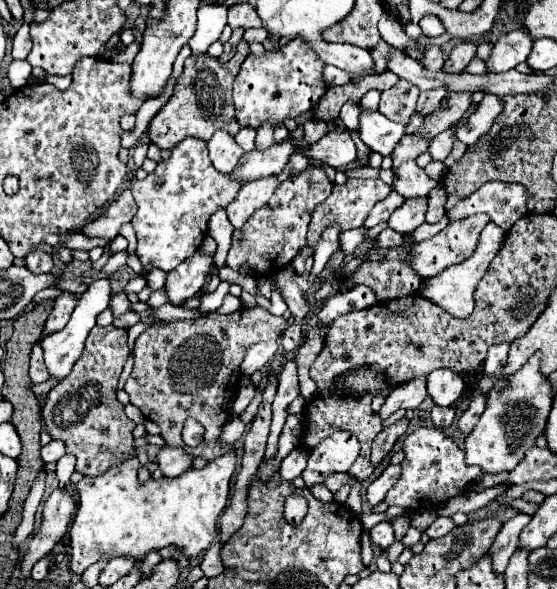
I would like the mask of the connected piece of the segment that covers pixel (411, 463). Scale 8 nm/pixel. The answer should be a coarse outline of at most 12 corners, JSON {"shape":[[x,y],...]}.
{"shape":[[439,429],[403,441],[387,505],[435,509],[481,473]]}

